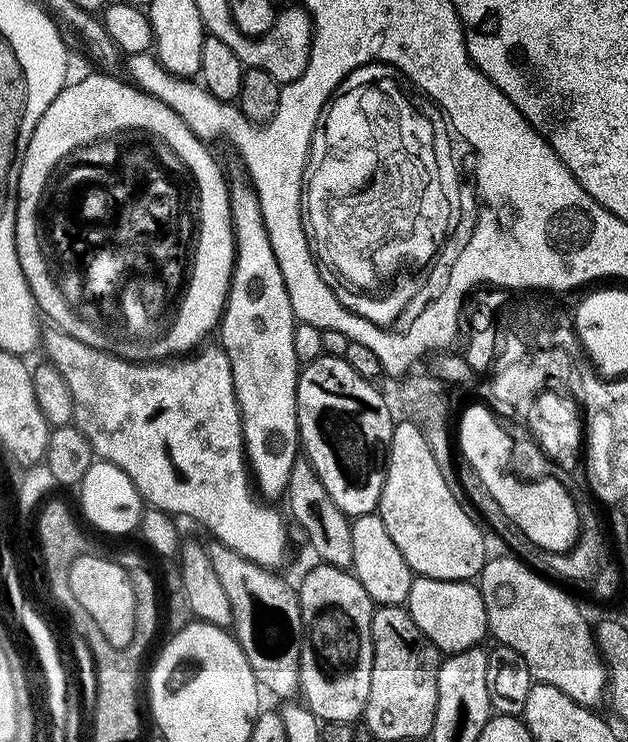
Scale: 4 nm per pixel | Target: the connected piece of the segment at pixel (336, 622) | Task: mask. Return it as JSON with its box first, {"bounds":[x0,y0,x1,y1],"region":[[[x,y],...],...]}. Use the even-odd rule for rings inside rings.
{"bounds":[298,562,374,724],"region":[[[319,562],[313,565],[298,583],[301,622],[306,637],[306,647],[300,656],[299,695],[317,720],[352,724],[363,717],[370,698],[374,605],[355,572]]]}

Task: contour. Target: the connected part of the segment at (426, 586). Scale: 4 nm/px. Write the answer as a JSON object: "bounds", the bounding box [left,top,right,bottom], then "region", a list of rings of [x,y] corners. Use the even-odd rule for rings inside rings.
{"bounds":[406,576,489,654],"region":[[[416,576],[410,586],[406,607],[418,630],[422,630],[441,653],[451,654],[477,647],[480,639],[489,635],[486,602],[482,602],[482,594],[475,583]]]}

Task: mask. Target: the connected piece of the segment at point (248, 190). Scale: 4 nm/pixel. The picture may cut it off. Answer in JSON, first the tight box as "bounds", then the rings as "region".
{"bounds":[218,173,300,502],"region":[[[245,173],[229,177],[228,197],[230,230],[235,234],[236,256],[232,268],[231,286],[218,328],[218,340],[230,360],[231,377],[234,380],[235,400],[239,404],[243,426],[245,459],[254,477],[259,495],[270,502],[280,500],[296,459],[300,456],[300,431],[297,426],[297,378],[300,361],[294,351],[293,330],[296,325],[296,308],[290,289],[282,278],[277,256],[272,252],[265,230],[263,214],[257,192]]]}

